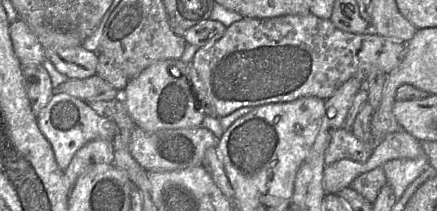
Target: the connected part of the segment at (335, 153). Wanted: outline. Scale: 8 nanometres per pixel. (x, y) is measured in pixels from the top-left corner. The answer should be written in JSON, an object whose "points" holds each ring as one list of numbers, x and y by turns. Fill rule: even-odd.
{"points":[[339,128,331,135,324,162,326,166,342,159,366,162,371,157,373,149,374,147,360,141,351,130]]}

